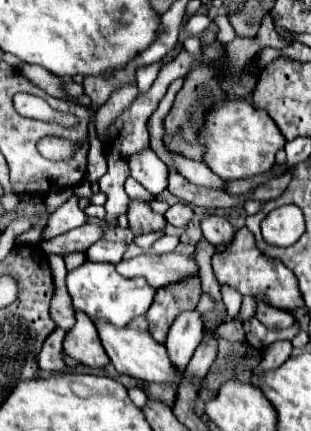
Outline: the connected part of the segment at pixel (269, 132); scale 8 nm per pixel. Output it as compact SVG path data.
M226 99L226 103L210 109L210 117L206 117L202 133L198 133L198 143L204 151L202 161L226 181L266 173L274 165L276 153L284 147L286 139L266 111L254 109L246 99Z

